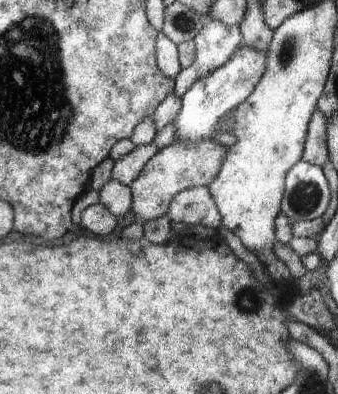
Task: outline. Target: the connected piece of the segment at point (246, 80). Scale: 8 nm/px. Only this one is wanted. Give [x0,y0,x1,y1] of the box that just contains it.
[175,44,266,140]

